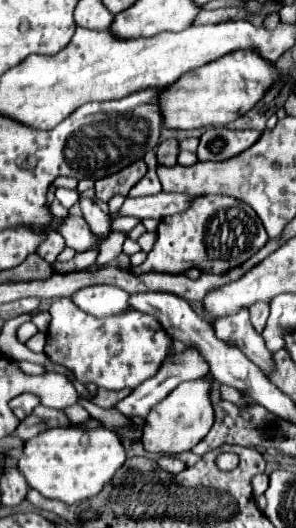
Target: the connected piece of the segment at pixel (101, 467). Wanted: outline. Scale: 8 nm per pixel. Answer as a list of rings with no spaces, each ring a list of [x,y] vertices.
[[[60,427],[48,429],[24,443],[24,451],[18,463],[20,473],[28,485],[46,499],[56,499],[66,505],[96,495],[106,481],[112,479],[118,467],[126,461],[126,451],[112,429],[74,429]]]

